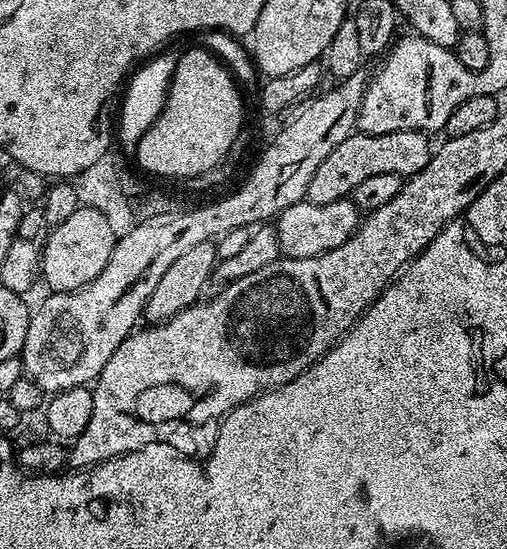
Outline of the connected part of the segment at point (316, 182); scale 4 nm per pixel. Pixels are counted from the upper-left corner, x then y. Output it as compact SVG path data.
M423 130L395 131L381 135L365 135L353 133L318 165L314 177L310 177L310 185L306 196L307 202L326 205L330 201L347 199L353 189L366 181L366 177L375 177L378 173L398 173L401 177L416 175L432 159L433 144L428 144L429 136Z

